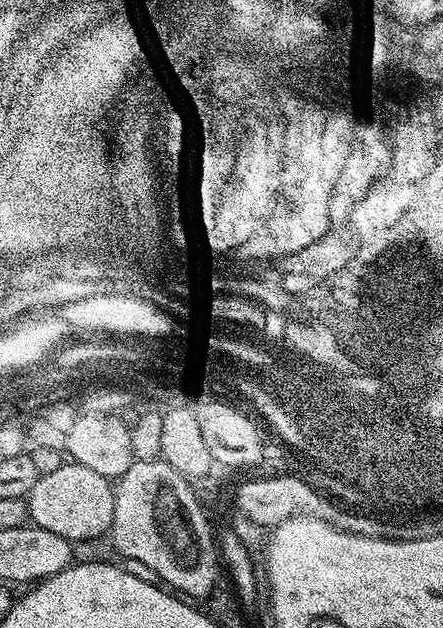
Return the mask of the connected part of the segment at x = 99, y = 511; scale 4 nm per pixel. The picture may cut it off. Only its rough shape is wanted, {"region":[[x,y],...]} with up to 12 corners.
{"region":[[61,462],[26,497],[31,522],[69,541],[99,540],[113,484]]}

